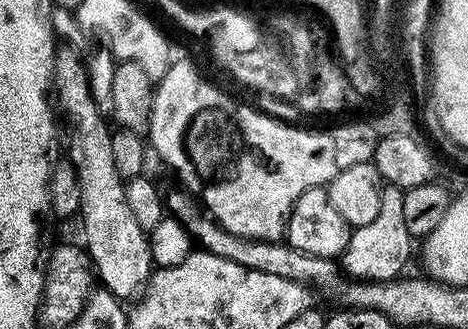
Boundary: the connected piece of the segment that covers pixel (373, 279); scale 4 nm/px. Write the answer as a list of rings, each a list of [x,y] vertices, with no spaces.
[[[382,203],[382,212],[371,225],[356,228],[350,237],[348,251],[343,256],[343,271],[350,280],[368,281],[370,283],[392,283],[404,276],[409,267],[409,258],[413,255],[415,241],[411,233],[407,233],[405,211],[401,211],[401,203]]]

